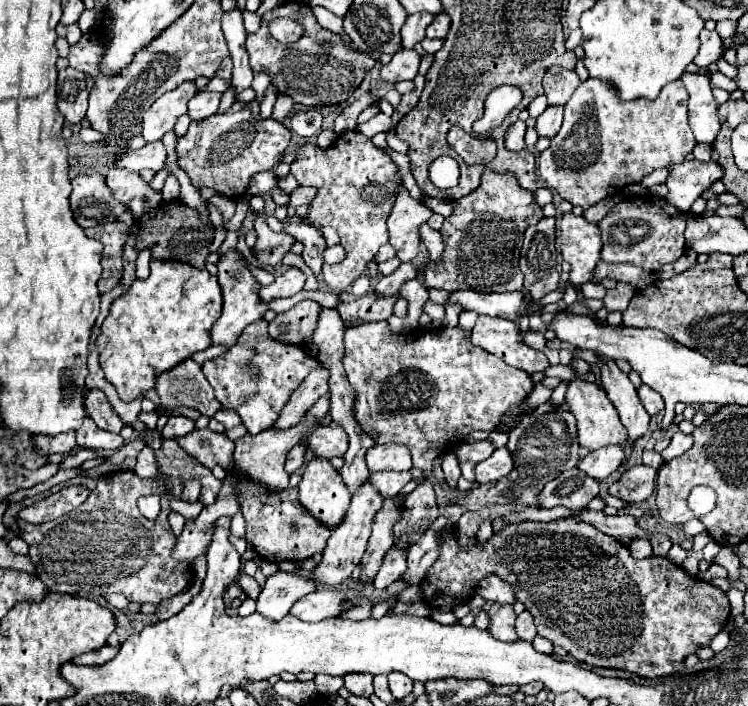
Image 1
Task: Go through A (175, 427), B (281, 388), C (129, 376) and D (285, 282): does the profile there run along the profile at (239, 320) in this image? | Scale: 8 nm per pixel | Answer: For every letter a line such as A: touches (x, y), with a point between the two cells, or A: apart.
A: apart
B: touches (242, 331)
C: touches (221, 309)
D: touches (259, 297)

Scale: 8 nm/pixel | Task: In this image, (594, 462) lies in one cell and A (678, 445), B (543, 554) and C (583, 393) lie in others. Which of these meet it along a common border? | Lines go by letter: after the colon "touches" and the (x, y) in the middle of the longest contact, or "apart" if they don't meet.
A: apart
B: apart
C: touches (612, 444)

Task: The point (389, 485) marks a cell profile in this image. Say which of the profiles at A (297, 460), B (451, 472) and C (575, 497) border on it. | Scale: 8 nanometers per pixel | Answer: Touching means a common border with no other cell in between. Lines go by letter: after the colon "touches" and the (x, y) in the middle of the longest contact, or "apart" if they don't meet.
A: apart
B: apart
C: apart

